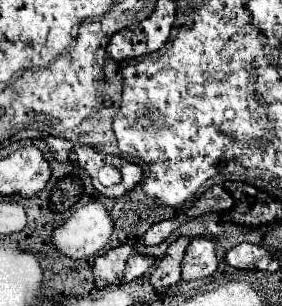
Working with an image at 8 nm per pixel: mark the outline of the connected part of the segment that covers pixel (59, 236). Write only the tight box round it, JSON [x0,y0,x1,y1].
[53,201,113,259]

